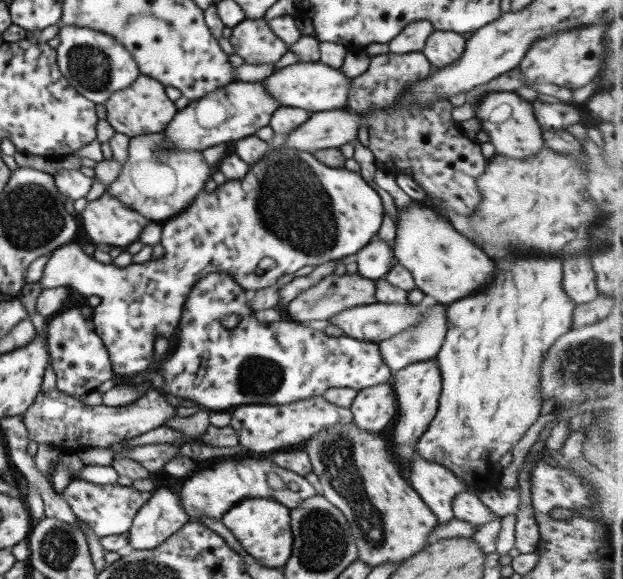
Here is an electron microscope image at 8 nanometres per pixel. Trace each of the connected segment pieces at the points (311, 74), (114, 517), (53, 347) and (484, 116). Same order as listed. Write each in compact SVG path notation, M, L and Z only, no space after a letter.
M300 62L274 69L263 81L263 88L280 106L292 106L307 110L310 114L323 110L342 109L348 104L351 80L341 71L318 62Z
M78 477L78 479L72 479L64 488L61 498L70 506L77 518L86 522L90 530L94 530L96 536L103 537L129 532L138 509L150 501L152 494L153 491L138 492L132 487L120 485L117 482L97 485Z
M67 304L58 314L47 319L46 333L52 367L57 376L56 389L79 397L94 392L100 384L114 378L109 354L102 338L93 331L74 304Z
M514 91L486 93L474 111L477 112L476 118L479 119L482 130L494 144L496 154L526 160L545 146L543 130L536 120L532 102L516 95Z

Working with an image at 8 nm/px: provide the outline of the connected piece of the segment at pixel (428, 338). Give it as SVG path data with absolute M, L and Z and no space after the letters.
M440 303L427 307L418 325L378 343L382 361L394 374L415 362L437 357L448 330L446 310Z

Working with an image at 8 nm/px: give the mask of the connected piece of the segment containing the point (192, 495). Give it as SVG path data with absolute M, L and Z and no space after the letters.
M250 455L218 459L208 470L202 470L191 477L187 476L176 494L182 509L190 516L190 521L197 522L200 518L220 520L228 510L240 503L240 500L250 498L274 499L290 510L296 509L303 501L316 497L320 491L317 491L304 476L285 470L274 462Z

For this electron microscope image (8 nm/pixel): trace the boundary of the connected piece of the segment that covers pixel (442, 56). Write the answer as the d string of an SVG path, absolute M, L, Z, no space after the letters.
M434 31L426 40L422 52L435 69L446 68L462 56L466 42L462 33Z

